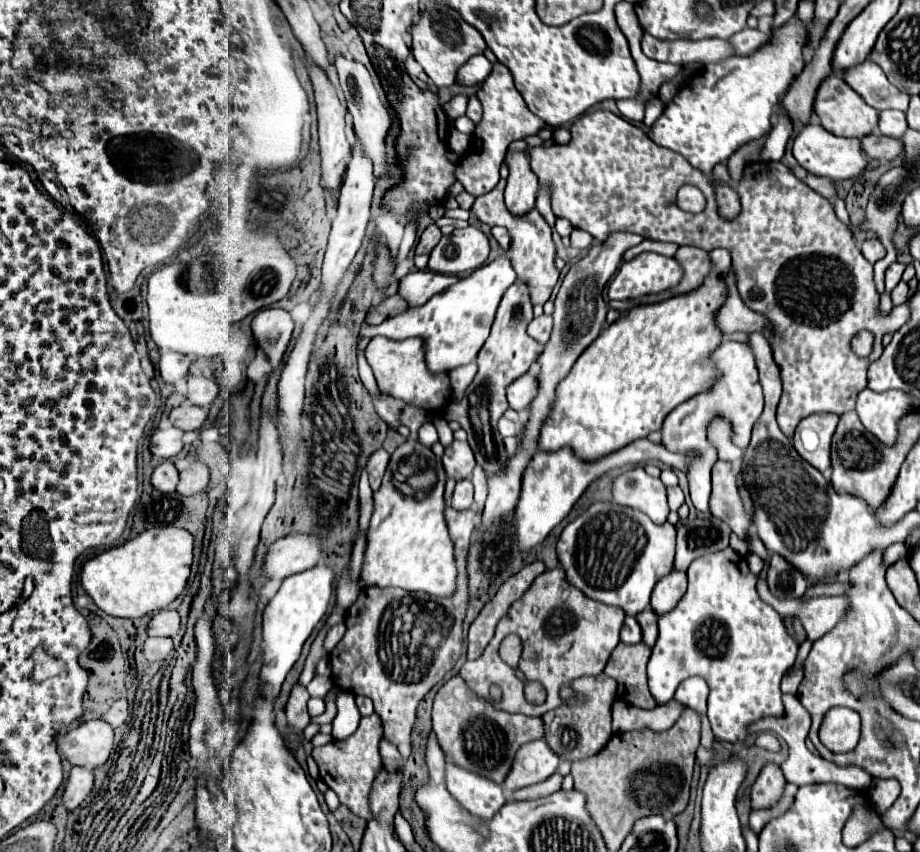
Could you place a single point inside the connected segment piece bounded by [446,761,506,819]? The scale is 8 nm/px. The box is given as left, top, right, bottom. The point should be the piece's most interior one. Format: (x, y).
(481, 797)

